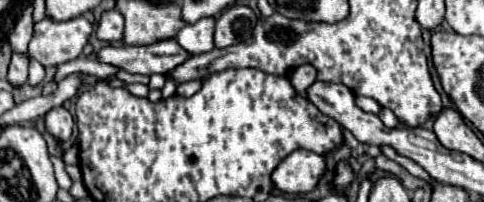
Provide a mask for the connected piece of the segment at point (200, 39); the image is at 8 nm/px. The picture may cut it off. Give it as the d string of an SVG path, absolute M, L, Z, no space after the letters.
M203 17L197 23L185 25L177 33L177 43L191 55L195 53L207 53L215 47L215 19L213 17Z

